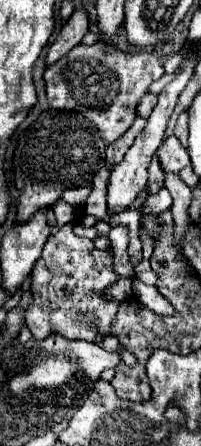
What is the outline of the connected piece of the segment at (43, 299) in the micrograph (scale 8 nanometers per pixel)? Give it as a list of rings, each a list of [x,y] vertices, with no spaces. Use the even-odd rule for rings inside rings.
[[[78,221],[60,227],[60,231],[44,243],[42,255],[32,269],[34,301],[32,307],[26,309],[26,325],[36,341],[50,335],[94,341],[96,335],[106,335],[108,329],[112,329],[120,307],[120,301],[106,297],[106,289],[120,279],[114,271],[112,251],[98,251],[90,239],[78,239],[72,231],[74,223]]]

